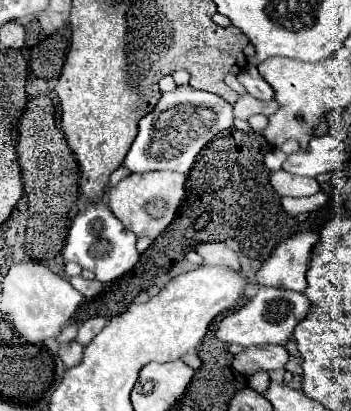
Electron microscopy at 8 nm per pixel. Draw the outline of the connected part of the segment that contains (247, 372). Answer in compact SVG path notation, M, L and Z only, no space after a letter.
M265 344L265 346L249 346L245 348L241 354L237 354L233 358L233 368L243 374L243 376L253 376L257 370L279 370L287 364L289 354L285 350L285 346L273 346L273 344Z

